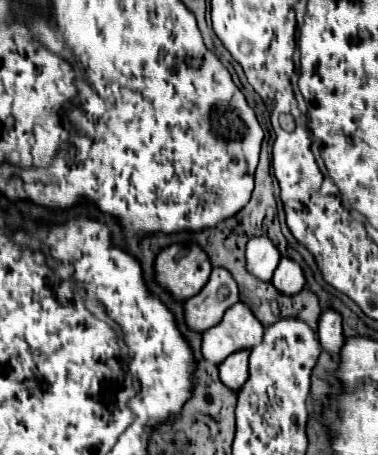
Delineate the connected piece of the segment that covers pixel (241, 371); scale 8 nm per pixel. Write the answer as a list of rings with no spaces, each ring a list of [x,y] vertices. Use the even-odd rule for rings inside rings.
[[[241,349],[239,353],[233,353],[231,357],[227,357],[219,363],[219,377],[227,387],[239,391],[241,385],[247,381],[247,377],[249,377],[247,359],[249,359],[249,351]]]

